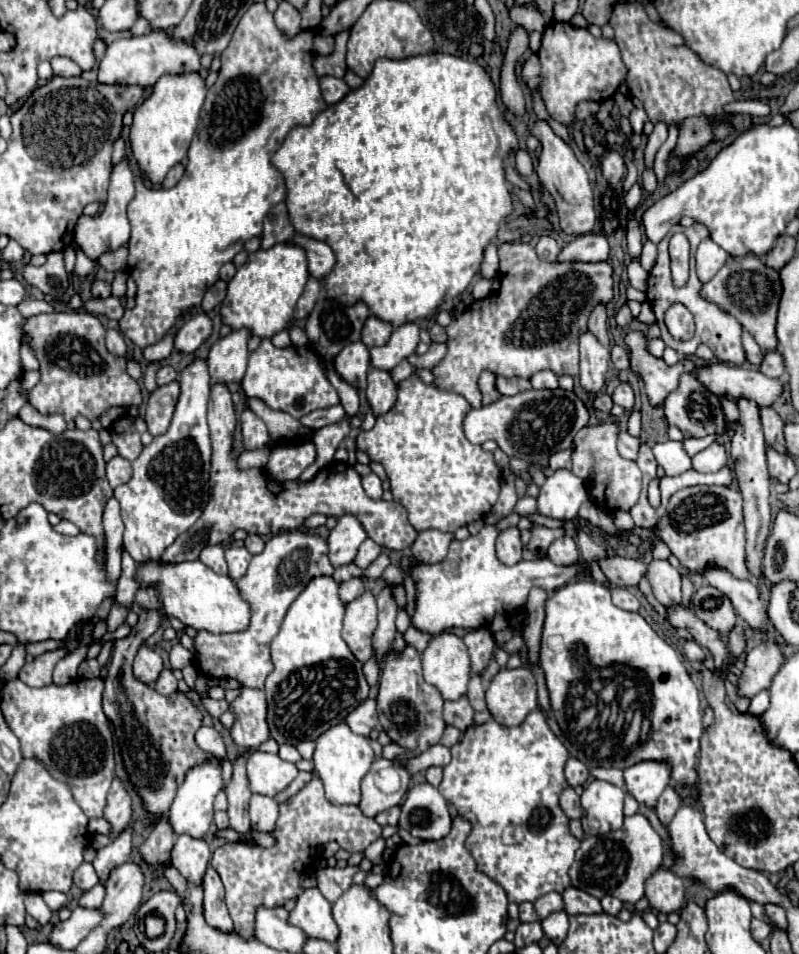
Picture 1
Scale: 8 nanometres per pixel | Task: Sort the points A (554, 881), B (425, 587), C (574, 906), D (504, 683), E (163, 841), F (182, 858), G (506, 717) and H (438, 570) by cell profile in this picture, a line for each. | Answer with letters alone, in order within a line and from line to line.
A
B H
C
D G
E
F

